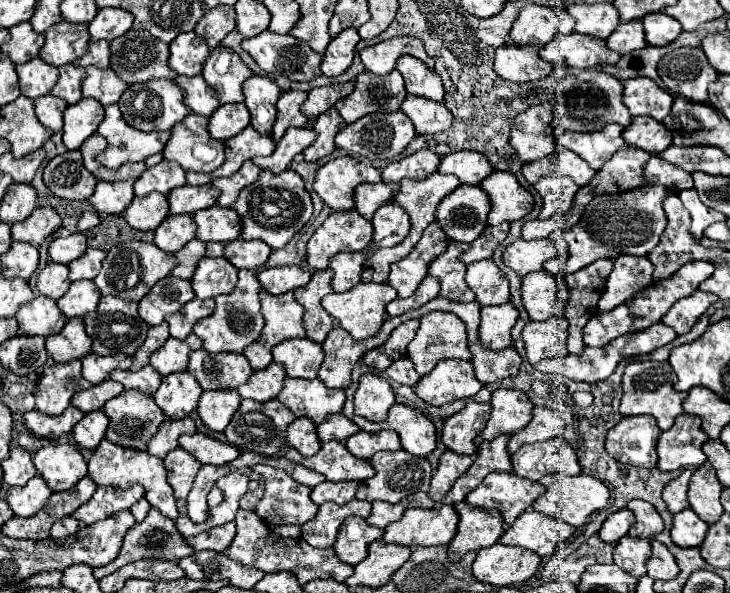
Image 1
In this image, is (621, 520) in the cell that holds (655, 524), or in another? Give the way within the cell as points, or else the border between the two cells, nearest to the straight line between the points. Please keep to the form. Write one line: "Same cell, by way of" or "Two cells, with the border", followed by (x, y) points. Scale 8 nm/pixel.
Two cells, with the border (627, 508), (630, 511), (632, 511), (633, 516), (635, 517), (635, 523), (632, 525), (632, 528), (628, 531), (628, 534)

